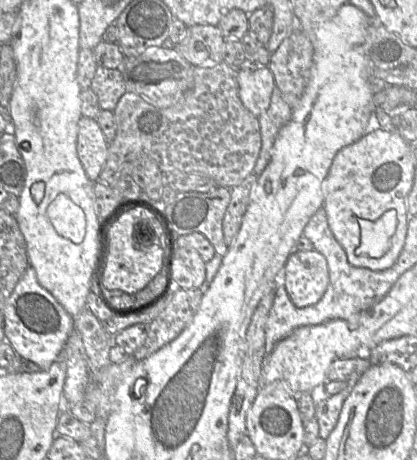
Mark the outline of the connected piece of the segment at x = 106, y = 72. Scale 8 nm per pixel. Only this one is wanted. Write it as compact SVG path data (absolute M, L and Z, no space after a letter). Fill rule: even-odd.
M98 66L90 89L96 94L102 110L114 111L119 99L126 91L123 75L119 69Z

